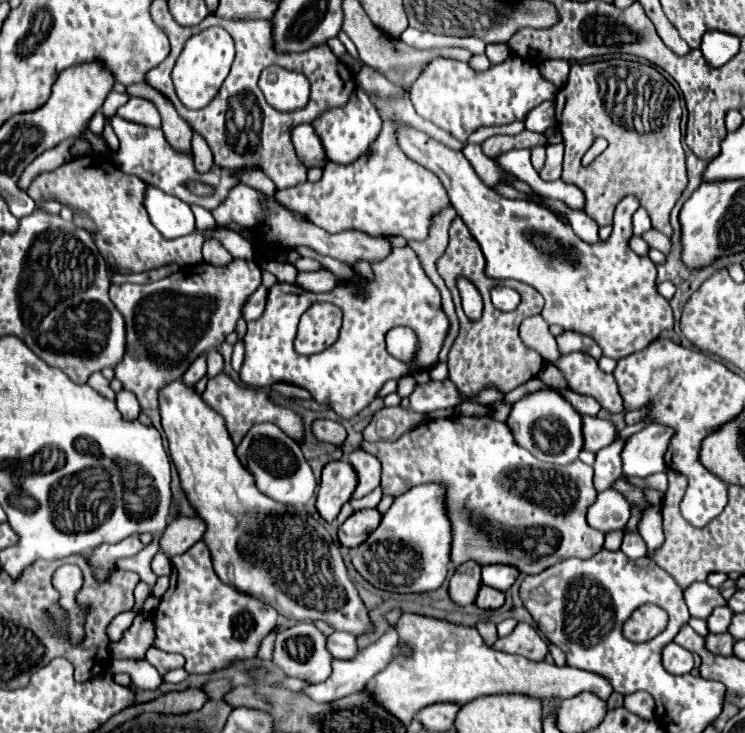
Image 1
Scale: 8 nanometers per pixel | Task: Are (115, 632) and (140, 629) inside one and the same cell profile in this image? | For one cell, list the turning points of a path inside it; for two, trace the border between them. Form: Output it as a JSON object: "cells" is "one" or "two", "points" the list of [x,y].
{"cells":"two","points":[[110,642],[119,641],[122,633],[132,625],[134,619],[139,614]]}

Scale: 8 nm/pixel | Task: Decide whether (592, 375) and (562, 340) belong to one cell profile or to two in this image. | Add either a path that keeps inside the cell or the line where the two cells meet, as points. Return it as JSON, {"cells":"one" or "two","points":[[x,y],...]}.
{"cells":"two","points":[[563,356],[573,352],[584,352],[594,357],[594,359],[598,360]]}

